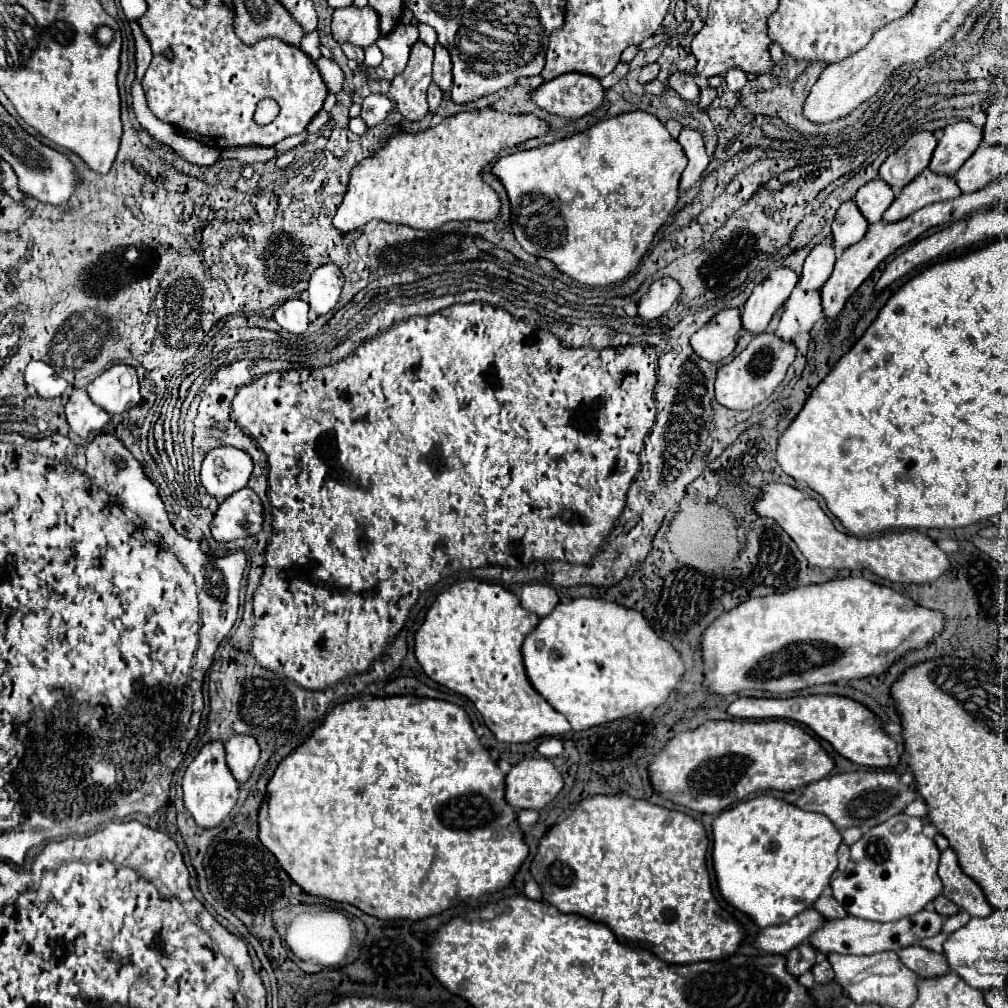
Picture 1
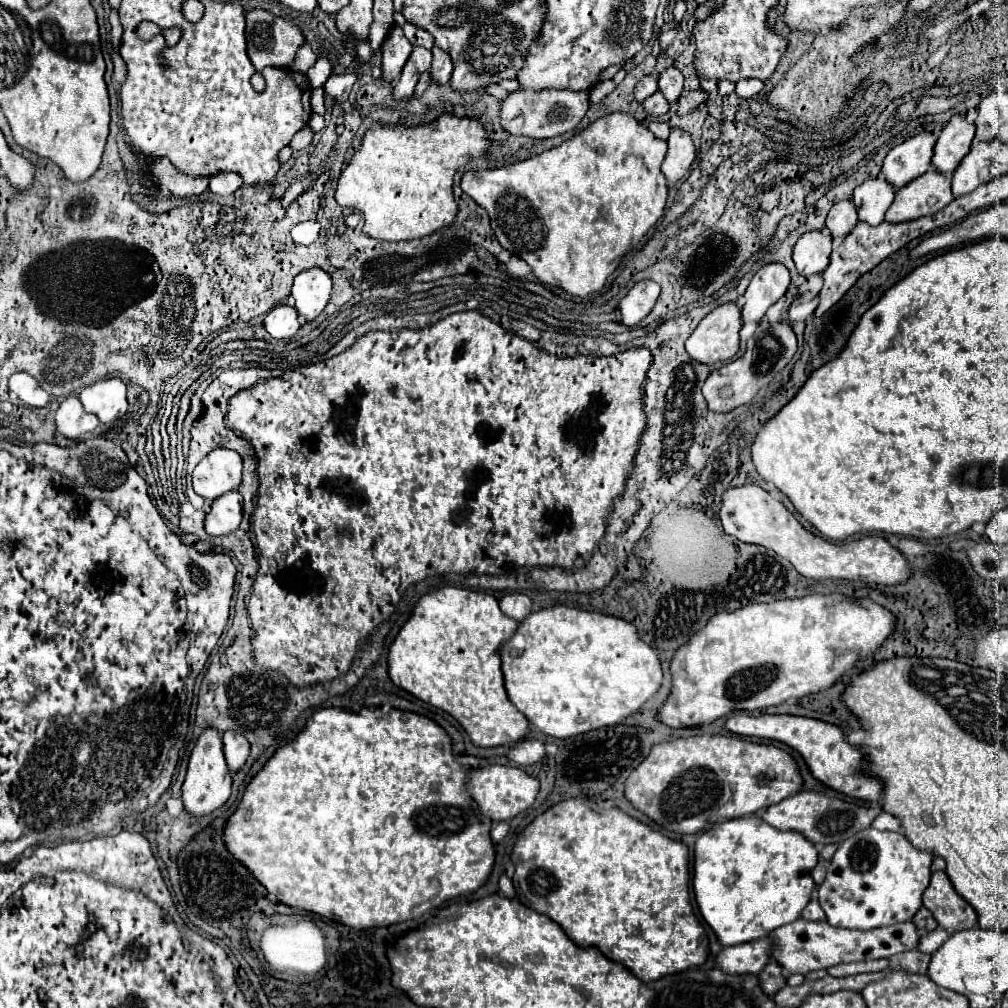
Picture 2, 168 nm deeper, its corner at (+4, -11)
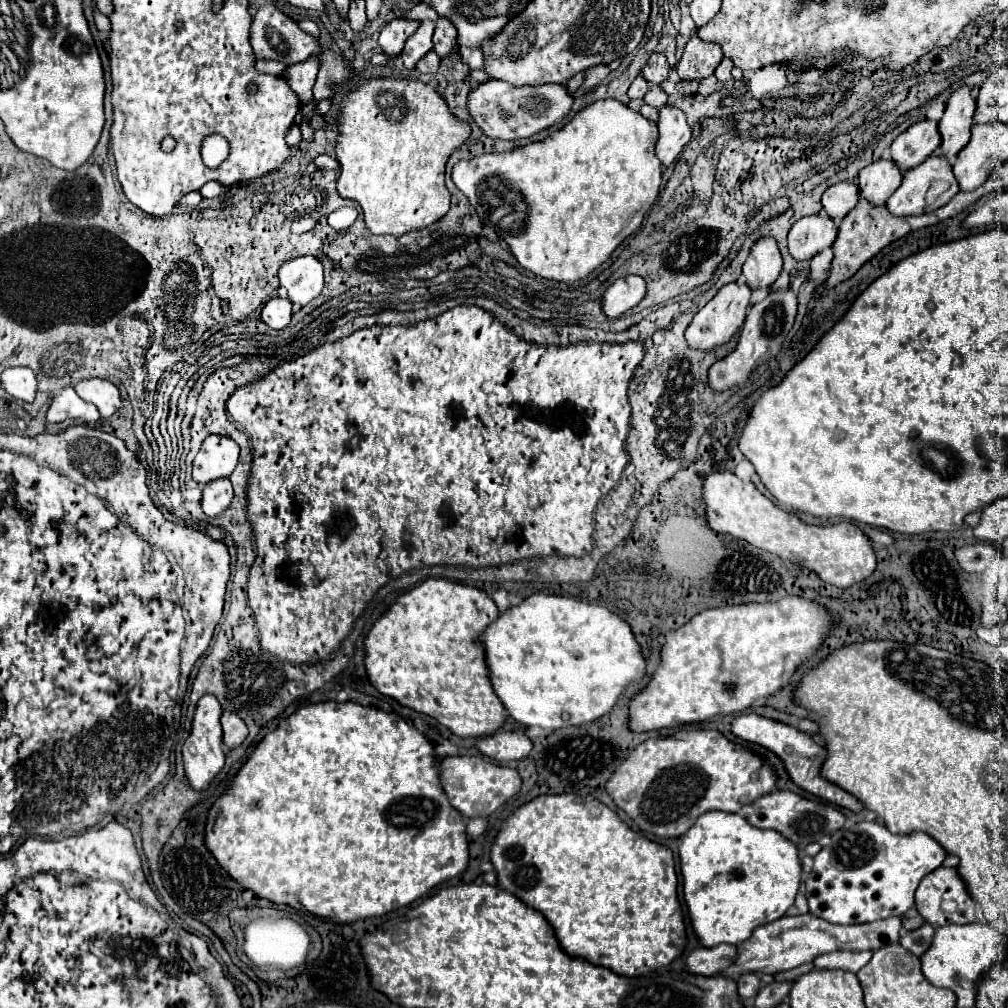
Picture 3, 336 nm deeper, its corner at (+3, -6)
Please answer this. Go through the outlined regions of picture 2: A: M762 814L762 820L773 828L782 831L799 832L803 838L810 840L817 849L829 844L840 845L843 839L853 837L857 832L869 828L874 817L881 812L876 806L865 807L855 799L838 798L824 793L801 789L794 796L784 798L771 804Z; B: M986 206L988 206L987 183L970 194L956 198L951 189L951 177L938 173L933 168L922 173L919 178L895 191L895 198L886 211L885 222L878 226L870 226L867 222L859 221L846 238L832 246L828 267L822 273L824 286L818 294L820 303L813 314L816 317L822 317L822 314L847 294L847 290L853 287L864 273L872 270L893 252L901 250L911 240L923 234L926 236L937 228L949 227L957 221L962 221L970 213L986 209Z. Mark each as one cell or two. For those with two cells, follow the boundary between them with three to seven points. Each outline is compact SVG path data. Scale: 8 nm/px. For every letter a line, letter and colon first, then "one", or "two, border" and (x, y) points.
A: one
B: two, border (954, 199), (942, 209), (929, 215), (900, 222), (885, 221)

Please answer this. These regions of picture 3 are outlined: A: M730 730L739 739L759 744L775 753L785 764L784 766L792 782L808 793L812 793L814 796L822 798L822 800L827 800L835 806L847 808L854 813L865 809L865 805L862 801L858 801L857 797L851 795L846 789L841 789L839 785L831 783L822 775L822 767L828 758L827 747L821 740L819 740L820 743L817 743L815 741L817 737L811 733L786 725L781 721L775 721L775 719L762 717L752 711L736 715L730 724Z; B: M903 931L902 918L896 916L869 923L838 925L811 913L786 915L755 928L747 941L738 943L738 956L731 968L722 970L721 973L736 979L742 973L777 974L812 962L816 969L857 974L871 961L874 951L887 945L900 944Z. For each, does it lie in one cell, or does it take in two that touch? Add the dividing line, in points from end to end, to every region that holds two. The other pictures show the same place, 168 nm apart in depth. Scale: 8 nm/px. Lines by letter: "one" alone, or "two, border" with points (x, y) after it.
A: one
B: two, border (872, 952), (870, 950), (838, 950), (819, 955), (812, 962)

